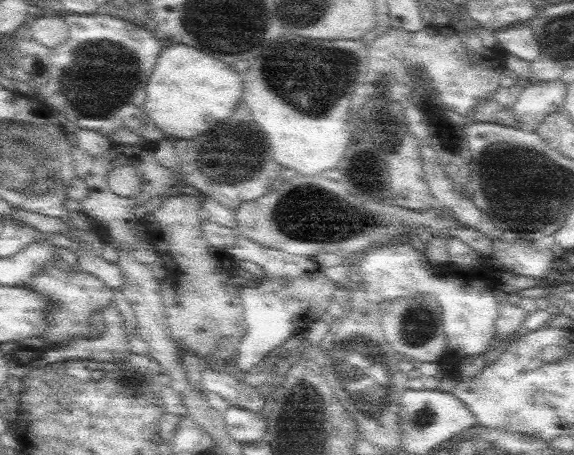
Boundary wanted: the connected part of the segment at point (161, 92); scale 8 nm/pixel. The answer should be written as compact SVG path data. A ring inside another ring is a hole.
M191 45L164 48L152 73L147 84L146 112L166 137L193 139L215 123L229 119L242 102L243 83L239 73L231 65Z

